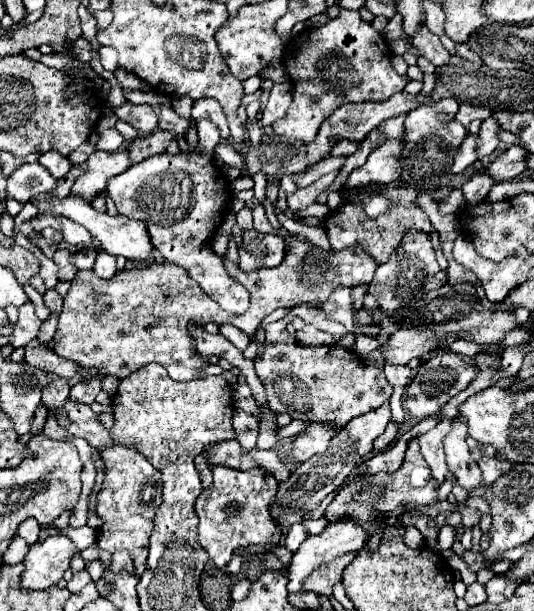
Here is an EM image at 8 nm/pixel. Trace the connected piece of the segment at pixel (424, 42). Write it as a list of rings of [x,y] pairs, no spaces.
[[[425,24],[419,26],[419,30],[417,30],[415,36],[411,38],[411,44],[413,44],[413,46],[421,52],[421,56],[425,56],[433,66],[441,66],[441,64],[445,64],[445,62],[451,58],[451,54],[445,50],[445,46],[441,44],[441,40],[439,40],[435,34],[431,34]]]

